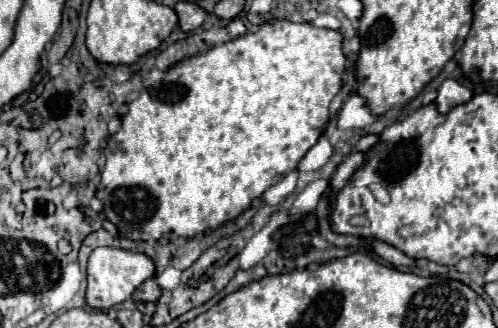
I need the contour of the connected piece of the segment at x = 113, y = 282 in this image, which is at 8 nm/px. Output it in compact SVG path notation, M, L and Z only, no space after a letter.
M102 246L92 250L88 258L88 290L86 290L86 302L90 308L112 308L116 304L122 304L128 300L134 290L144 282L156 276L156 264L150 256L142 252L130 252L122 248Z

